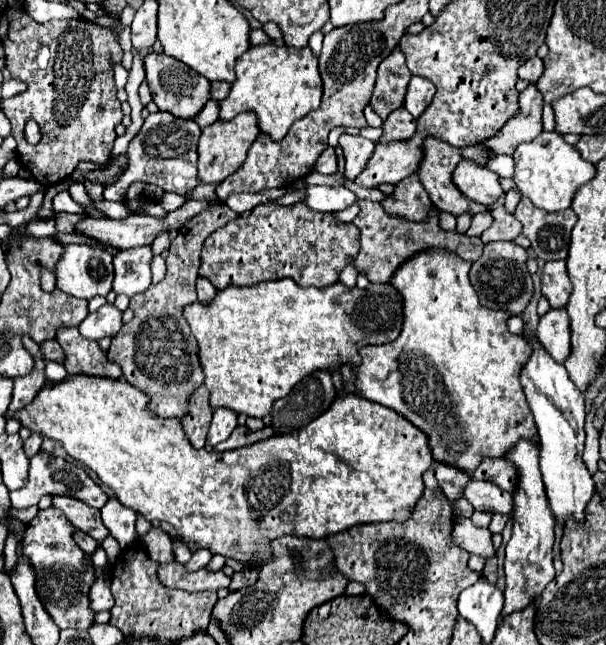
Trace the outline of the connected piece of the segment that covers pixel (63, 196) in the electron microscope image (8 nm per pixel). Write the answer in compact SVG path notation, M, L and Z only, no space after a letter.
M59 192L55 198L53 198L53 210L55 212L85 212L79 204L73 202L73 198L69 196L69 192Z

